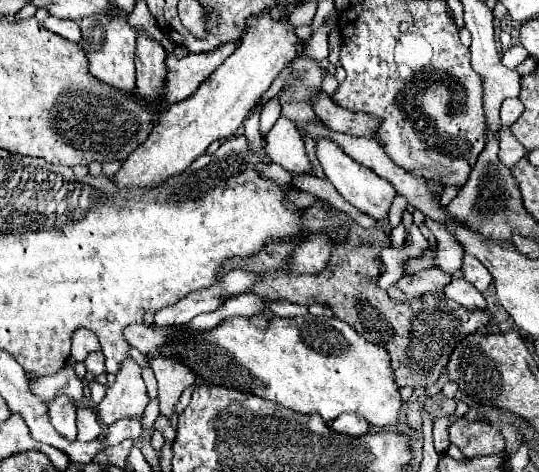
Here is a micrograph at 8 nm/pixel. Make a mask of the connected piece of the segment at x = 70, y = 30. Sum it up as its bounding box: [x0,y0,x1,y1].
[42,16,80,42]

